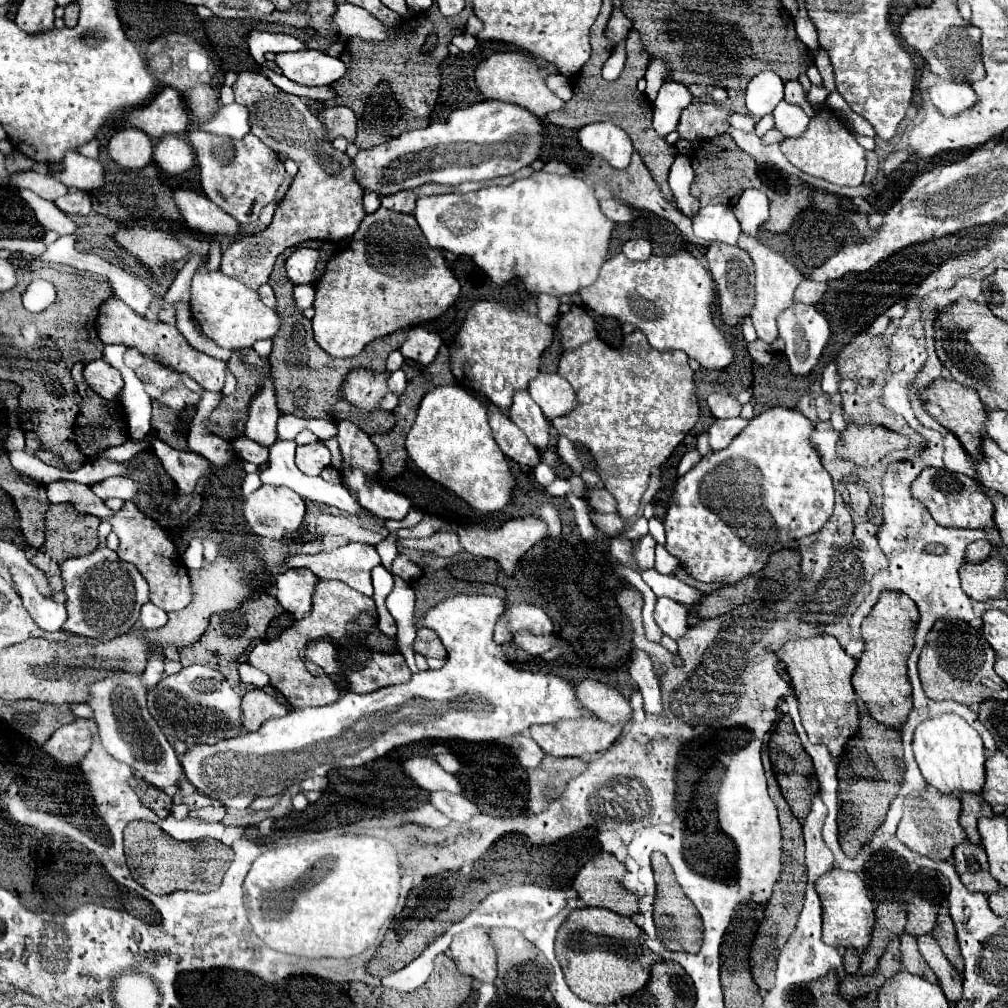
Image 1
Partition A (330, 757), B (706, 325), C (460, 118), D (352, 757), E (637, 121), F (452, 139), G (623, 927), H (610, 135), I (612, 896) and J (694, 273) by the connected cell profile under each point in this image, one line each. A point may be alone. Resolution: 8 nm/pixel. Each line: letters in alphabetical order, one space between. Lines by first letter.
A D
B J
C F
E
G
H
I

